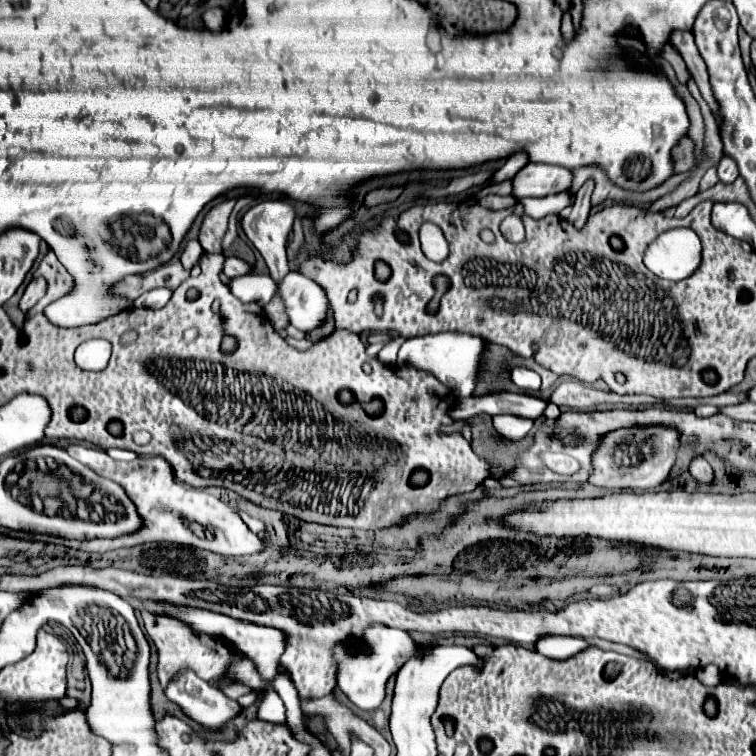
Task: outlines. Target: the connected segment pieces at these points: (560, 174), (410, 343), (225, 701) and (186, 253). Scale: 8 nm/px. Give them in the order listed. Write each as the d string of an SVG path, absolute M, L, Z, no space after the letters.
M528 163L512 179L512 195L520 201L524 197L546 197L570 189L572 173L558 165Z
M434 333L422 337L410 337L402 343L398 351L398 365L410 365L414 369L422 369L436 377L442 385L450 387L456 397L470 397L476 385L478 359L484 349L484 339L468 335L468 333Z
M190 671L178 673L164 693L184 711L184 715L208 731L222 731L226 723L242 711L238 701L226 697L216 685L202 681Z
M192 239L186 243L182 255L180 255L180 261L182 265L186 265L186 269L192 269L192 265L198 261L198 239Z

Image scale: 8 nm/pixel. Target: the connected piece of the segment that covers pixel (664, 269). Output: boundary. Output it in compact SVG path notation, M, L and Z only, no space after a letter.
M680 227L666 231L646 249L643 261L654 275L662 279L686 279L700 263L700 239L692 229Z

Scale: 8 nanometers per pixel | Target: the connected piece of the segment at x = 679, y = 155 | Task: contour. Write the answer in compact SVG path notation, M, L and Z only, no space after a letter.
M686 135L680 139L680 143L672 149L672 167L674 173L686 173L696 165L696 145Z

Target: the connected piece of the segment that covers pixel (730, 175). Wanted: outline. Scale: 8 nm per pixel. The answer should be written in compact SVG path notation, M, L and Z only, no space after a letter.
M722 157L720 165L718 165L718 177L722 183L732 183L738 177L738 167L730 157Z

